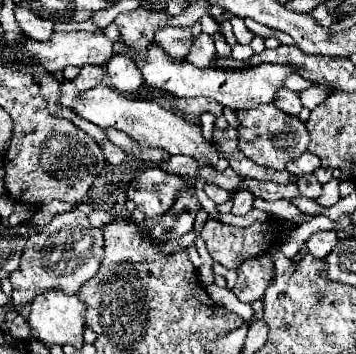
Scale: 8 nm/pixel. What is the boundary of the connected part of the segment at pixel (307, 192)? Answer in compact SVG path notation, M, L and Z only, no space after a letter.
M312 173L298 177L298 189L304 197L310 197L310 199L318 199L322 193L322 185L316 181L316 177Z

